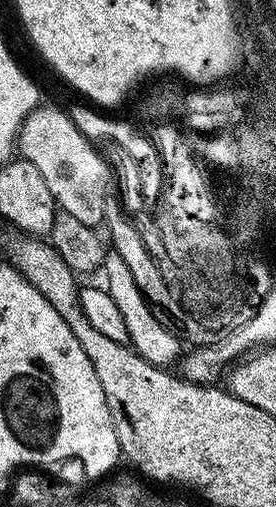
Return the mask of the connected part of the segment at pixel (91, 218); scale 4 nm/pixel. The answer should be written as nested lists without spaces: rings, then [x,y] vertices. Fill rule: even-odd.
[[[46,104],[37,106],[23,122],[17,136],[16,150],[21,159],[29,161],[37,167],[59,209],[68,212],[68,214],[76,217],[79,222],[83,222],[90,227],[96,228],[103,223],[104,202],[108,195],[108,184],[110,174],[112,176],[112,170],[103,155],[97,150],[97,147],[81,133],[67,111],[62,108],[60,110],[52,106],[46,106]]]

